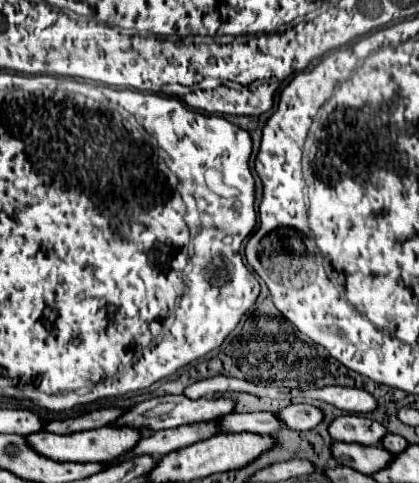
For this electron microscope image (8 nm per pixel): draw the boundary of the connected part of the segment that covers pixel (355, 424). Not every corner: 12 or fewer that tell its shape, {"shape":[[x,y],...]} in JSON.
{"shape":[[341,415],[329,425],[335,441],[381,445],[387,429],[371,419]]}

